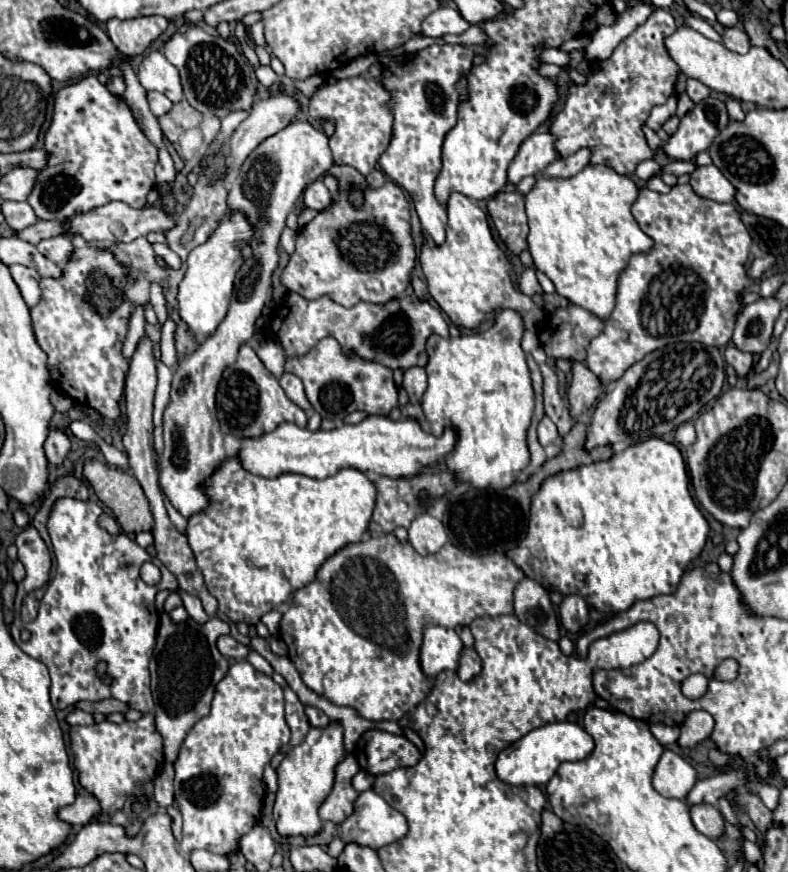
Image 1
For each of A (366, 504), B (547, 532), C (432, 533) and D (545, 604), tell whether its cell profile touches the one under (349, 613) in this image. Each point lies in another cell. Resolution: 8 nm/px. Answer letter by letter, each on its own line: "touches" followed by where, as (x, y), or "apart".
A: touches (323, 562)
B: touches (515, 563)
C: touches (422, 554)
D: touches (512, 593)

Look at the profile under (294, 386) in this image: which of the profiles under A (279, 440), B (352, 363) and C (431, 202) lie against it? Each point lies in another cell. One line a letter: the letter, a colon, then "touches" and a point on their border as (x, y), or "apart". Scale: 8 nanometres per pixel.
A: apart
B: touches (303, 387)
C: apart

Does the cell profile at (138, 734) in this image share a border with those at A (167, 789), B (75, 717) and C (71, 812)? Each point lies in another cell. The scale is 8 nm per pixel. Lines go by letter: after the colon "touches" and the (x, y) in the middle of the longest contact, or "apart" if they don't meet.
A: touches (158, 770)
B: touches (83, 724)
C: touches (97, 801)

